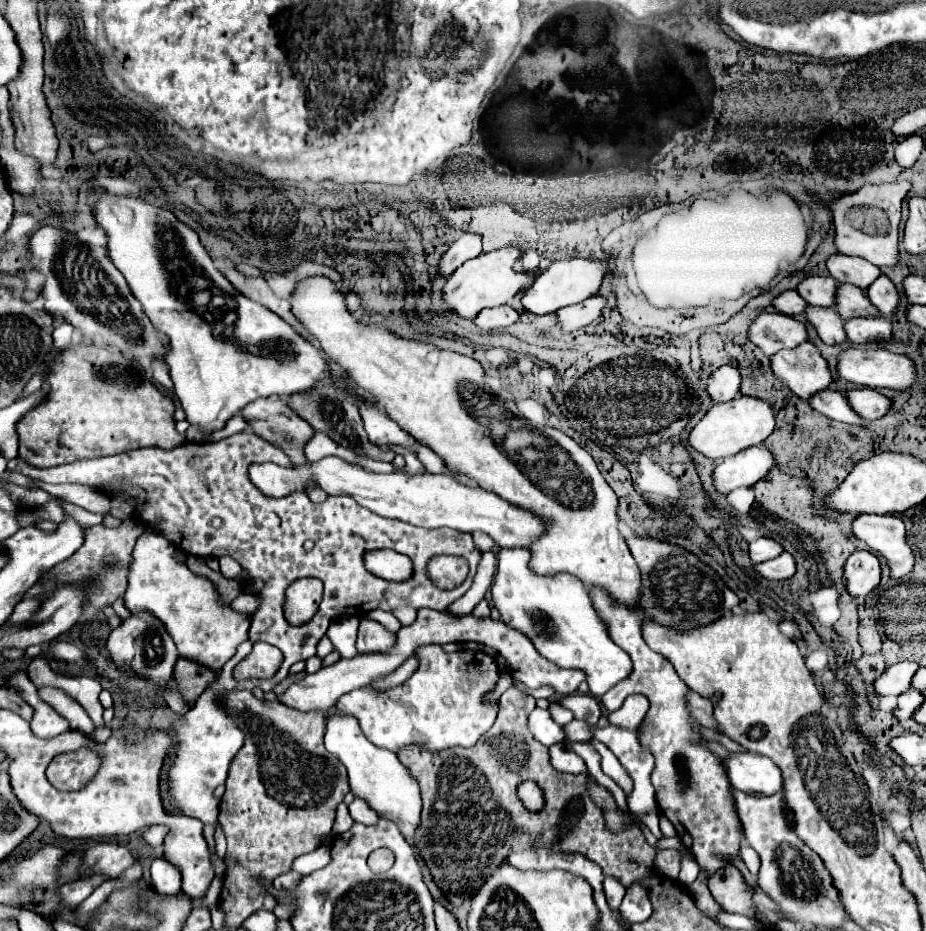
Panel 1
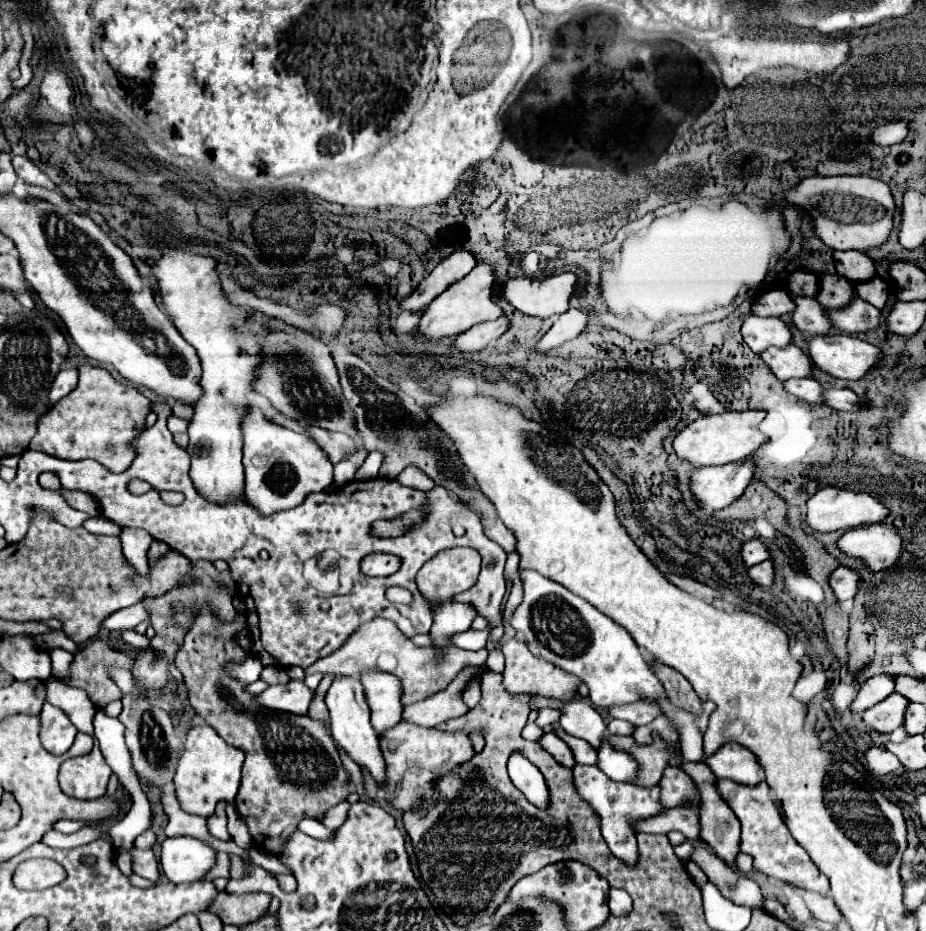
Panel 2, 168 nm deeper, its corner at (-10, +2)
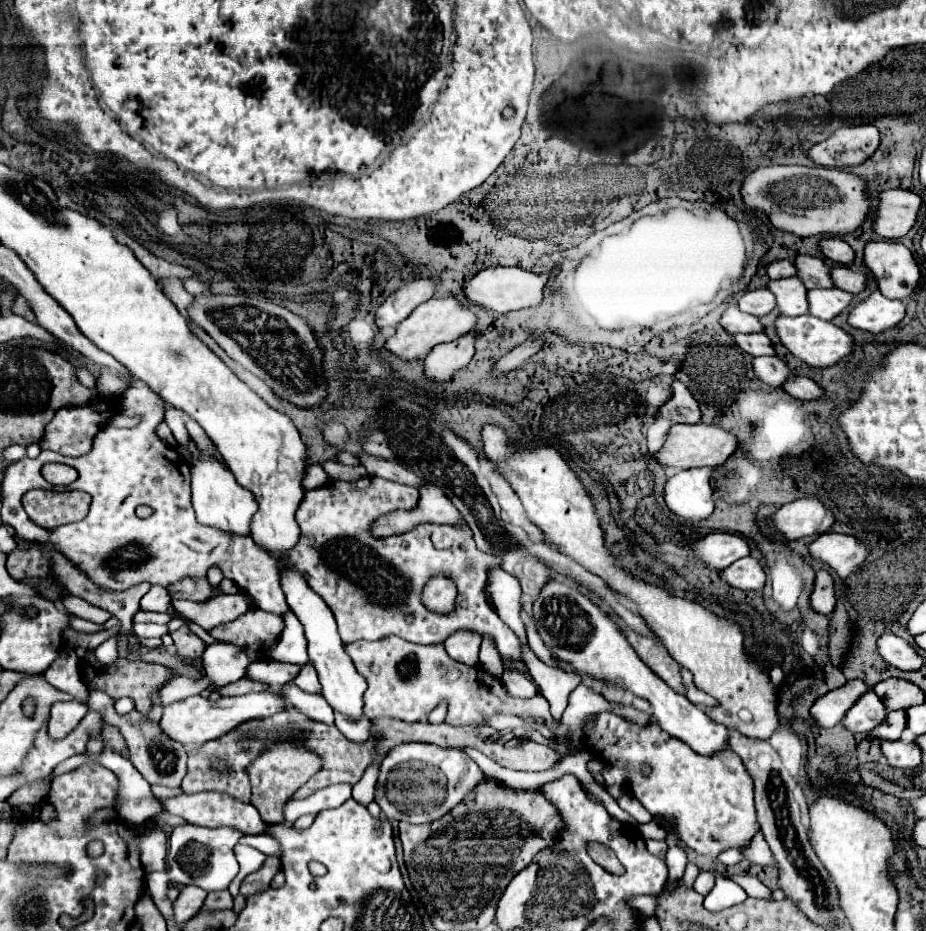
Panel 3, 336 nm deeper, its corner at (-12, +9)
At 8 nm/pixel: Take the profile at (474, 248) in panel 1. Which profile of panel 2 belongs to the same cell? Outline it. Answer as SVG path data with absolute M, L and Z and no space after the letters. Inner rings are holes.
M455 252L449 258L441 260L433 272L429 272L423 282L413 290L411 296L401 300L401 308L407 312L419 312L429 306L449 284L467 276L475 268L475 258L469 252Z

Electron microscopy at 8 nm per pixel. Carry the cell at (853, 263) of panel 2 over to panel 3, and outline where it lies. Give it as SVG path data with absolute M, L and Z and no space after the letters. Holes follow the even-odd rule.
M831 237L831 239L823 239L821 241L821 251L825 253L825 257L829 257L831 261L839 263L839 265L851 265L855 261L855 251L849 243L845 243L839 237Z

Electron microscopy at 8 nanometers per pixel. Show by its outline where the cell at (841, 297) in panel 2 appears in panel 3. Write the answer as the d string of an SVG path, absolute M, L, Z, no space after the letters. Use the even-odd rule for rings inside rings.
M799 255L795 259L797 271L799 271L799 279L805 283L807 289L817 289L817 285L821 289L831 289L831 267L829 263L825 263L825 259L819 257L811 257L811 255Z

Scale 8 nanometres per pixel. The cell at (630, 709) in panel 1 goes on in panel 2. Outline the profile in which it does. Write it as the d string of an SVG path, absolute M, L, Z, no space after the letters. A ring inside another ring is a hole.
M611 720L607 724L607 730L609 730L609 734L633 734L635 726L625 720Z

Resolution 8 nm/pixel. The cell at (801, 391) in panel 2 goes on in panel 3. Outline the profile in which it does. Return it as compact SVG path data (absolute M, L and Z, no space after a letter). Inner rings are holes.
M755 357L753 367L755 367L757 377L773 387L783 387L783 383L787 383L787 379L795 377L795 373L789 369L789 365L783 363L779 357Z

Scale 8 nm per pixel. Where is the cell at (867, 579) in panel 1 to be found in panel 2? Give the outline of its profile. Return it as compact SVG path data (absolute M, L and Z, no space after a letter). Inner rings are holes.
M839 566L831 572L829 576L829 586L833 588L835 592L835 598L837 602L845 602L845 600L851 600L859 588L859 574L851 568L845 568L845 566Z

